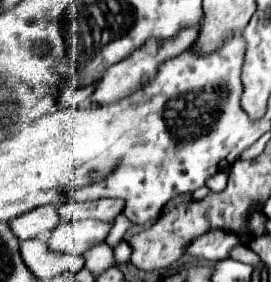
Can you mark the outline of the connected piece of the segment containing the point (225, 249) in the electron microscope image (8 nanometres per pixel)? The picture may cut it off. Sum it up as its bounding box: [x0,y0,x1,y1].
[187,231,243,263]

